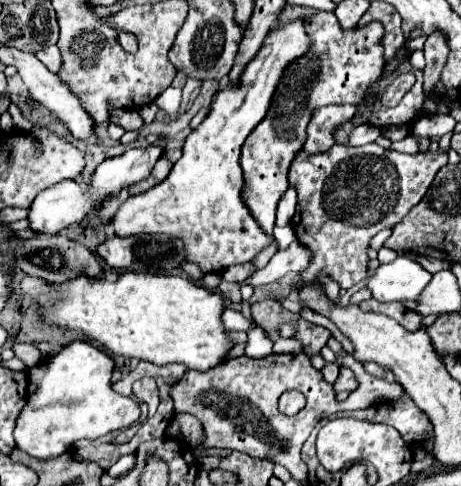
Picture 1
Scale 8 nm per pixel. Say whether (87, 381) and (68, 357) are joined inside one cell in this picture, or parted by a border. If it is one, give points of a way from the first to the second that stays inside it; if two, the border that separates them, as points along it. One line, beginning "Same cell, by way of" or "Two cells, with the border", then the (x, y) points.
Same cell, by way of (76, 369)

